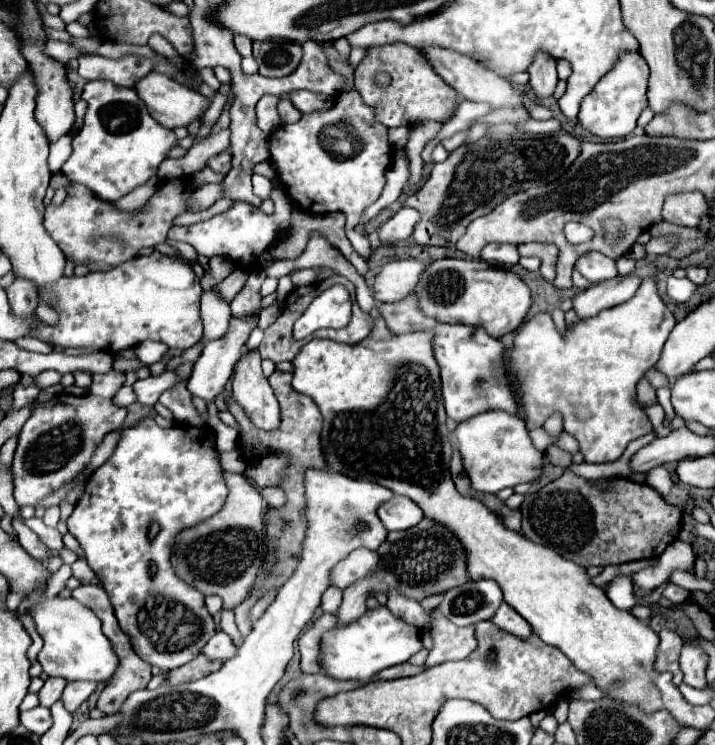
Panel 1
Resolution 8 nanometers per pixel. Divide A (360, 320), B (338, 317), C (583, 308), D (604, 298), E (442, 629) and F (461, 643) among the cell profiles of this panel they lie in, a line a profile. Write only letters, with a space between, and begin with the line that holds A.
A
B
C D
E F

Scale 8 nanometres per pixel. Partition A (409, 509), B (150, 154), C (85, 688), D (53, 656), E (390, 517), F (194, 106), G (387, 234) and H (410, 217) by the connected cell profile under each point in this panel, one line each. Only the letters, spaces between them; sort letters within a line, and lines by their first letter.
A E
B
C
D
F
G H

